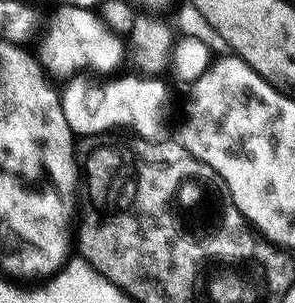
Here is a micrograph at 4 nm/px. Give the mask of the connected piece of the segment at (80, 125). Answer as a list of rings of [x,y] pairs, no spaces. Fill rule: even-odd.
[[[78,74],[76,76],[72,76],[71,79],[68,79],[66,83],[62,85],[61,95],[59,97],[59,101],[61,102],[61,110],[65,114],[65,122],[69,122],[69,126],[71,127],[72,132],[75,133],[76,137],[83,138],[83,136],[99,136],[102,132],[107,132],[110,128],[115,128],[120,124],[123,128],[132,128],[133,131],[136,132],[137,135],[140,136],[143,140],[159,140],[163,135],[166,134],[167,128],[167,84],[163,80],[150,80],[149,77],[145,76],[147,74],[135,74],[139,76],[119,76],[116,80],[107,80],[104,84],[90,84],[89,81],[86,80],[86,75]]]

